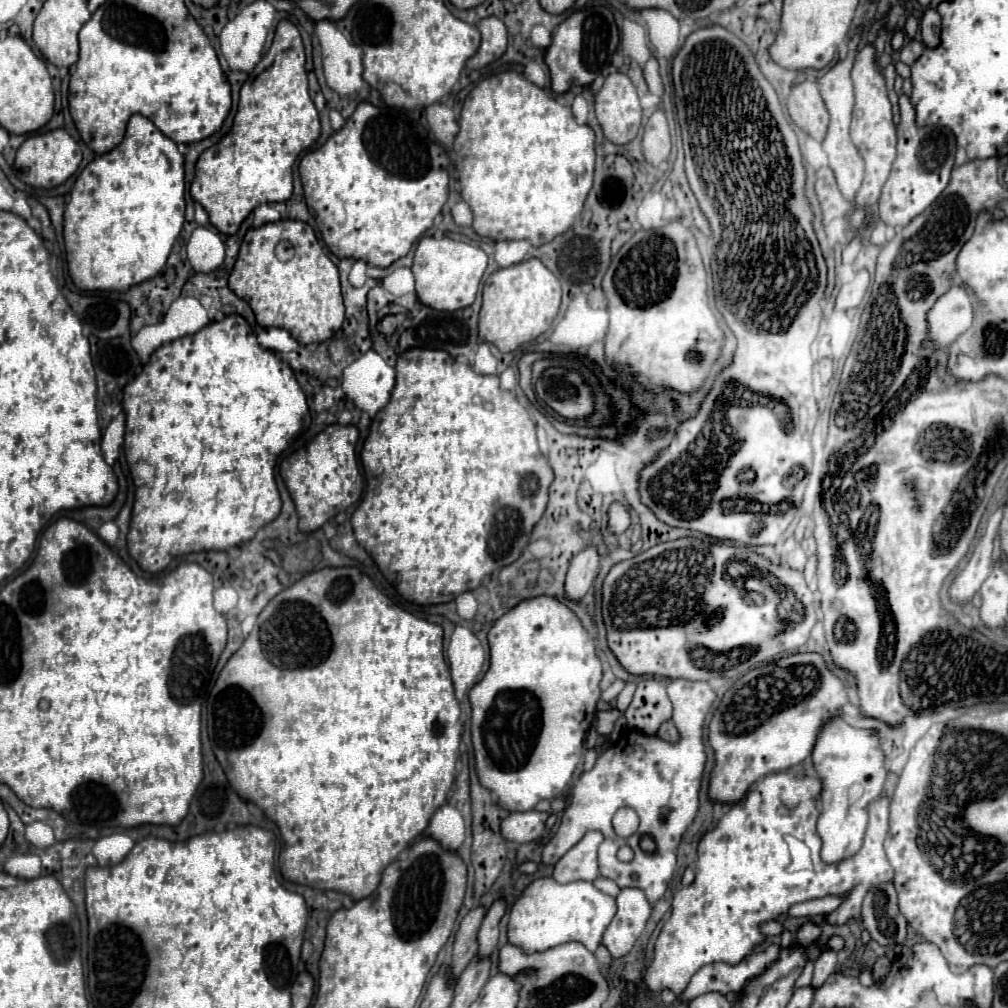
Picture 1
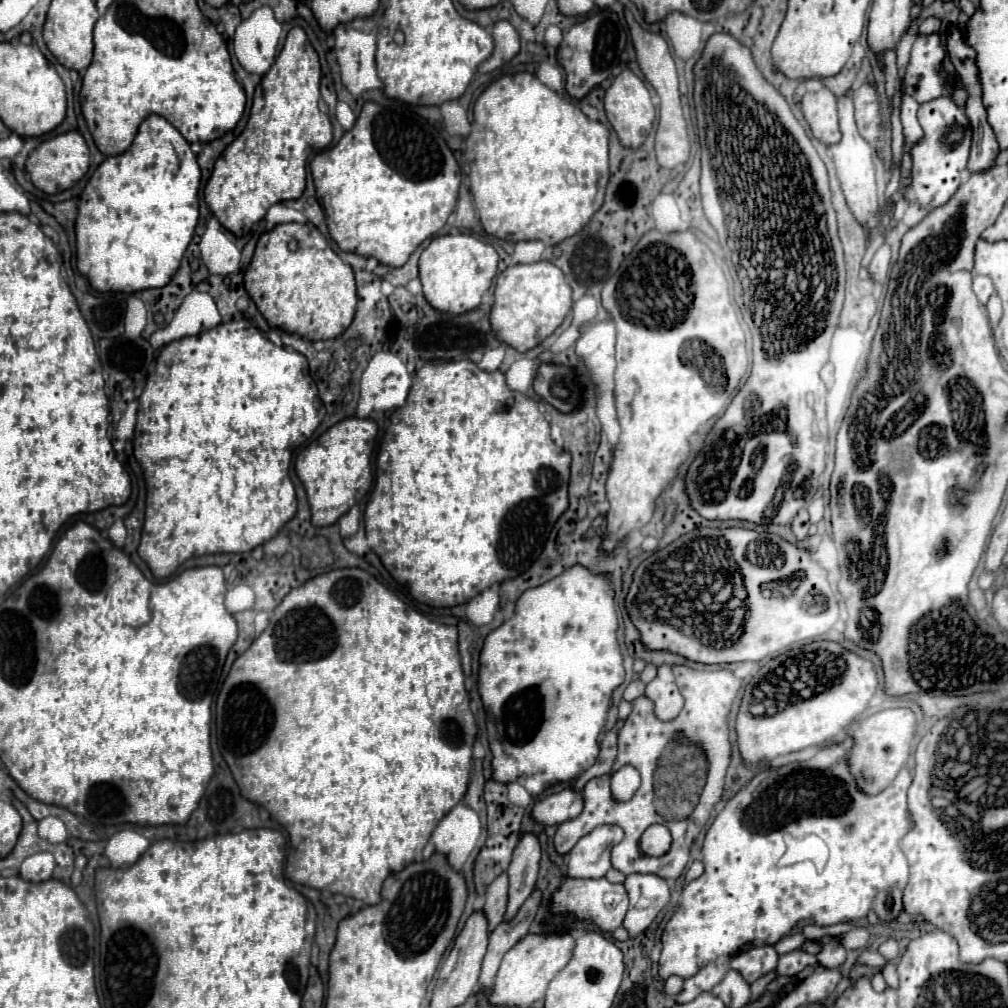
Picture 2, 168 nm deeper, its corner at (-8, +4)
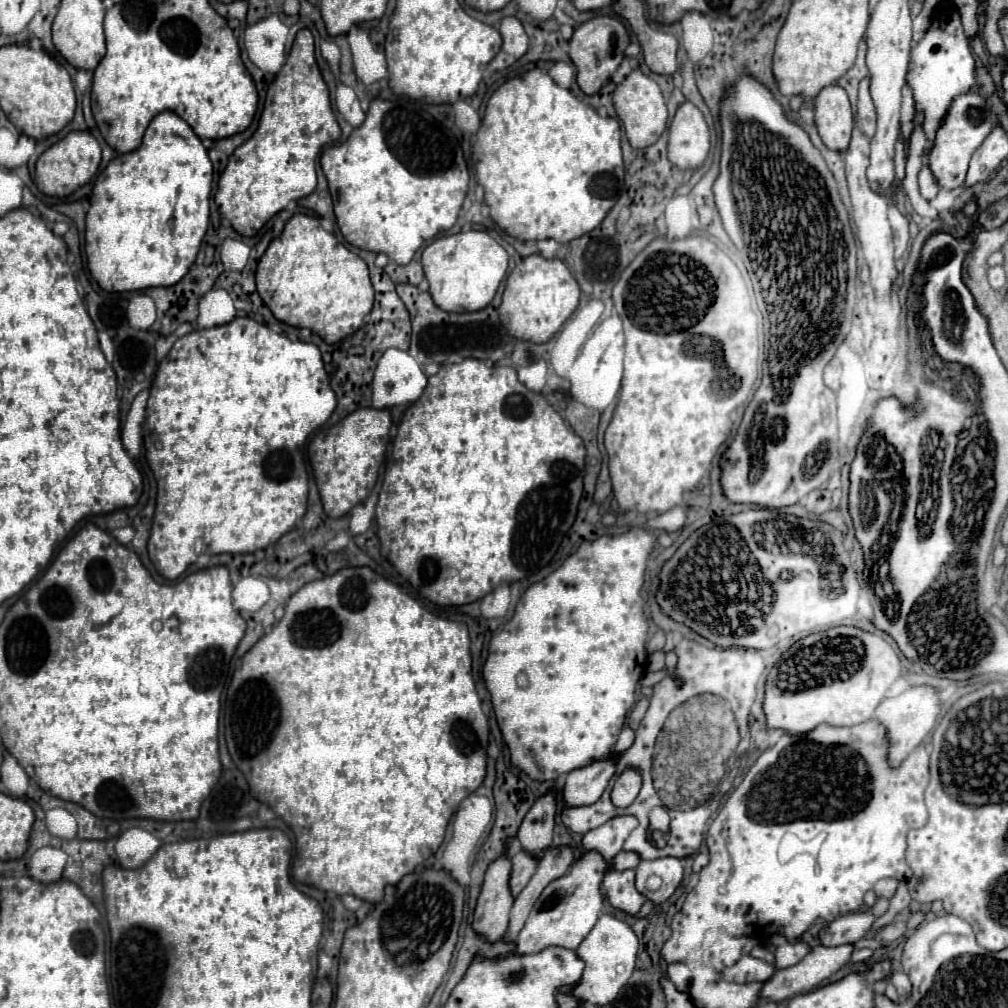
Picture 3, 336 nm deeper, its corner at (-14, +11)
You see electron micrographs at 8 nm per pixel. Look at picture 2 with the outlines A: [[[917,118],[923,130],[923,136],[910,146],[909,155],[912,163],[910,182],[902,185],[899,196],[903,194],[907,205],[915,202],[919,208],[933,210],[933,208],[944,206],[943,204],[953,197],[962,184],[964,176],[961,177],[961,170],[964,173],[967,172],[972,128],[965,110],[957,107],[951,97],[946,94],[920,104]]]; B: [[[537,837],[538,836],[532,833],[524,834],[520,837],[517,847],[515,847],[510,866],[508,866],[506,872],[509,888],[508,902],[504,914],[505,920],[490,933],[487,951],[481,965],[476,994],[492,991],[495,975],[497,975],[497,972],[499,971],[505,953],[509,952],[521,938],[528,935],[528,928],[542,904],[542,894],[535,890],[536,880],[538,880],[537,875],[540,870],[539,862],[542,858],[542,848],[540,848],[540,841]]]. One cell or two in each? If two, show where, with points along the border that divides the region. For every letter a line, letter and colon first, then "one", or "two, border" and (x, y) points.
A: one
B: two, border (534, 889), (513, 917), (505, 920)

